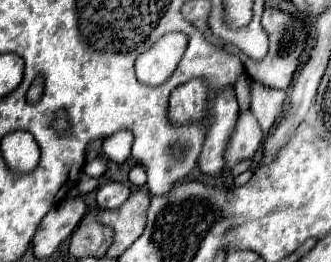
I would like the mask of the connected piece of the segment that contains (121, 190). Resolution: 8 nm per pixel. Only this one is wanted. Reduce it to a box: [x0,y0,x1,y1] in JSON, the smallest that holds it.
[96,181,130,209]

